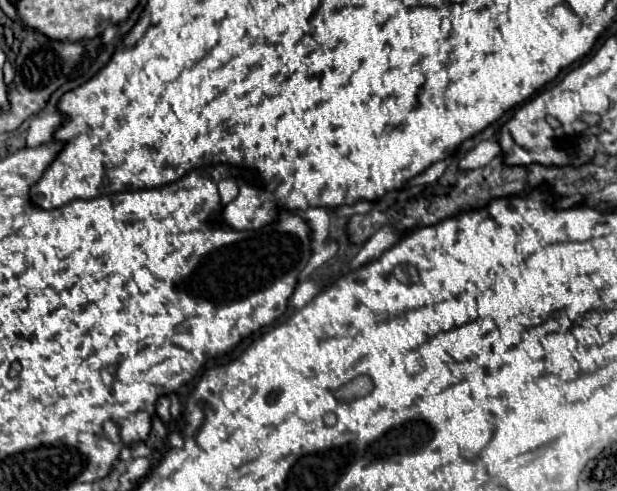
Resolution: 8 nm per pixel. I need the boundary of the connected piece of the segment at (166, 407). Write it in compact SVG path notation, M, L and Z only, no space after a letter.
M168 396L160 397L156 405L156 414L164 423L172 422L170 414L170 400Z

